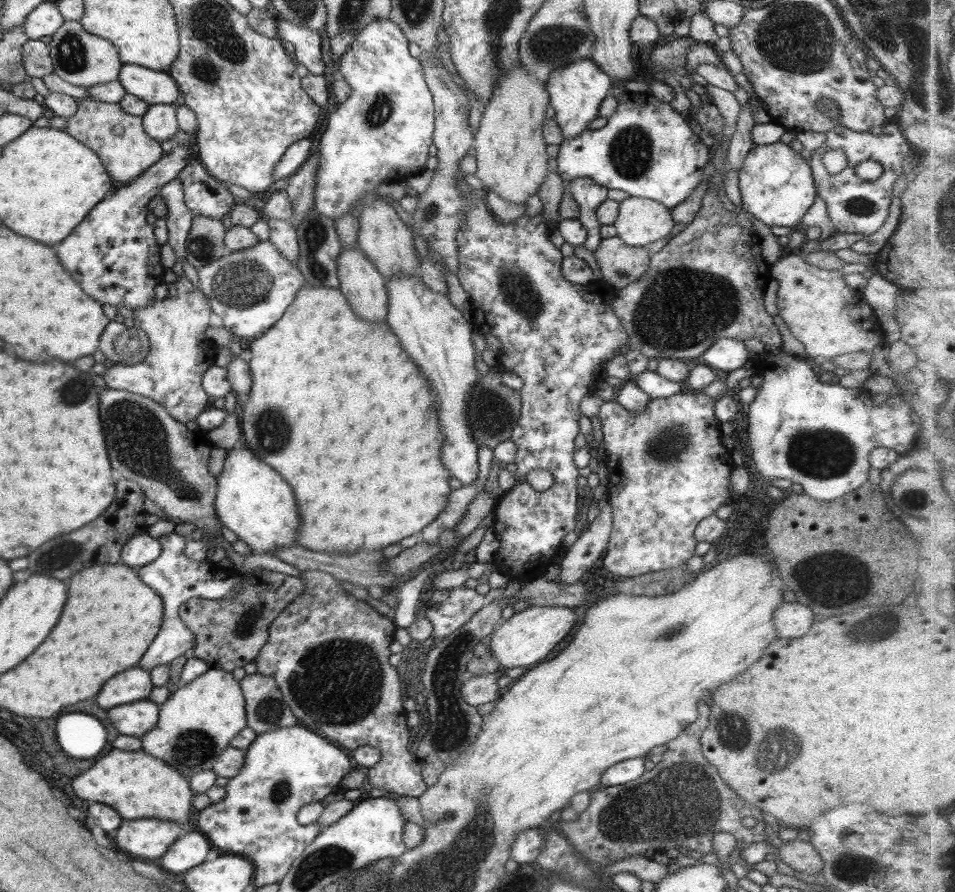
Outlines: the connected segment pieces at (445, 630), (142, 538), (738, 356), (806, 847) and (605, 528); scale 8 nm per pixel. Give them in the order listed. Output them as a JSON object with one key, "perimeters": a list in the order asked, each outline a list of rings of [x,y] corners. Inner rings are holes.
{"perimeters":[[[[455,587],[430,591],[426,595],[426,618],[432,623],[433,636],[446,638],[464,626],[472,616],[489,604],[476,589]]],[[[148,531],[138,532],[134,534],[126,544],[122,547],[121,563],[126,566],[139,568],[146,566],[150,562],[154,562],[162,552],[161,544],[157,538],[148,534]]],[[[722,338],[706,350],[698,360],[702,360],[709,368],[715,368],[724,372],[742,368],[749,360],[748,350],[742,341],[734,338]]],[[[799,839],[784,842],[778,848],[778,856],[777,860],[785,862],[795,871],[808,875],[816,876],[821,874],[822,865],[824,865],[820,854],[818,854],[814,846]]],[[[608,492],[598,500],[600,512],[588,530],[584,530],[571,548],[564,551],[560,562],[560,574],[554,583],[568,585],[583,578],[586,571],[594,566],[600,556],[605,554],[612,532],[613,514],[612,506],[608,502]]]]}

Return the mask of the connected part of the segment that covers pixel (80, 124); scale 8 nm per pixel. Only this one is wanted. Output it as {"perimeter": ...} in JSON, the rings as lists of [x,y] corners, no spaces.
{"perimeter":[[[68,82],[60,84],[58,90],[62,94],[70,94],[79,103],[76,113],[65,118],[68,125],[64,131],[70,137],[78,139],[78,142],[90,147],[100,157],[113,181],[130,184],[164,156],[161,142],[146,135],[142,117],[128,114],[120,103],[110,104],[90,99],[86,87]]]}

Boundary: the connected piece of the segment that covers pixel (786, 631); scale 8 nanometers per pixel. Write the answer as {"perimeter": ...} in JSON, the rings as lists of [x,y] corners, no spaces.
{"perimeter":[[[784,601],[773,615],[779,638],[800,638],[808,633],[814,622],[814,612],[799,602],[792,604]]]}

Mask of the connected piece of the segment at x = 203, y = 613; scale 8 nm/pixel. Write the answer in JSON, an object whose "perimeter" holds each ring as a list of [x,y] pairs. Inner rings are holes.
{"perimeter":[[[256,569],[241,576],[242,588],[230,598],[208,600],[194,597],[180,605],[181,621],[194,633],[194,657],[204,660],[209,668],[232,672],[253,662],[268,641],[272,621],[289,606],[288,602],[296,600],[306,590],[300,577],[280,572]]]}

